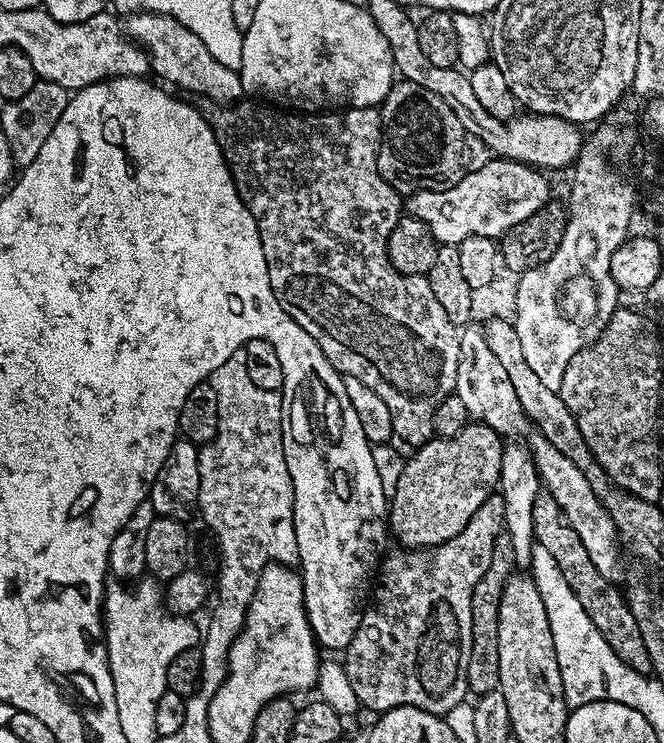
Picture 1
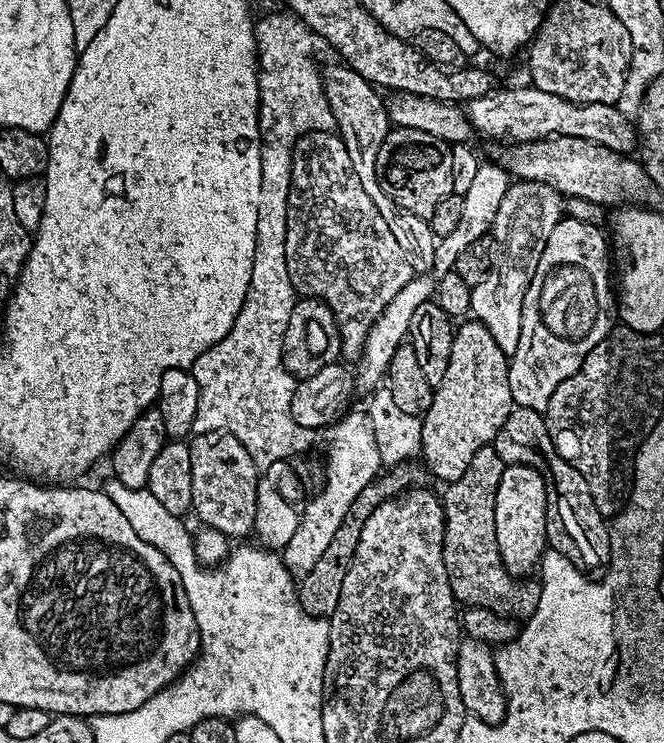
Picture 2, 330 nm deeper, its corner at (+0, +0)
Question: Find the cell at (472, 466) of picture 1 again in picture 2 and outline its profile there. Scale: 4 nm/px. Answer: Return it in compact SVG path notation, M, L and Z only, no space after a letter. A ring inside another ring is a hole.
M468 318L455 329L450 350L450 366L442 382L435 385L430 410L421 422L422 460L443 482L462 478L470 466L470 458L482 446L495 441L498 430L514 407L508 381L509 357L494 342L494 334L481 320Z

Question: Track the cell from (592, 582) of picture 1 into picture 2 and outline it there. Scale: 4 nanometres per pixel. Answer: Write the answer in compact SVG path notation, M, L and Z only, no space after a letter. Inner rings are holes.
M513 407L502 430L498 430L494 446L498 450L498 458L502 458L505 466L513 463L514 458L527 458L526 462L531 468L540 471L544 485L548 487L551 519L555 527L557 524L564 531L565 538L572 543L573 550L582 559L588 560L595 552L608 548L609 525L606 517L598 510L596 497L590 494L590 486L586 486L586 478L582 478L572 463L556 452L548 433L548 421L541 413L529 408Z

